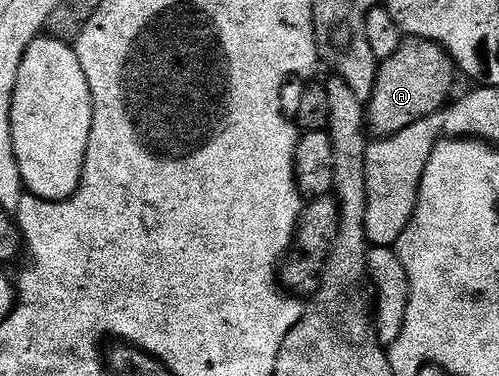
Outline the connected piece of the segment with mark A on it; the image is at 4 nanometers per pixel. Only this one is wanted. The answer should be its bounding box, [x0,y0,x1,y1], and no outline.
[366,36,458,138]

